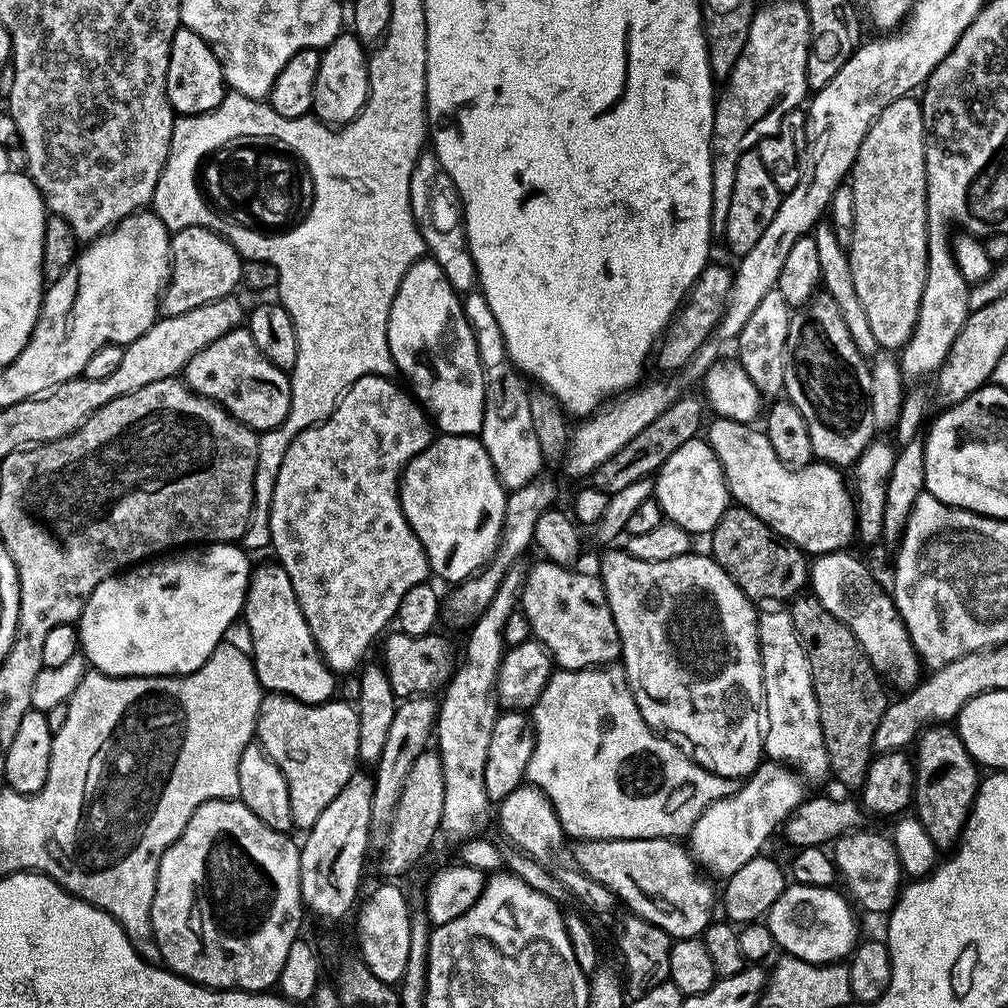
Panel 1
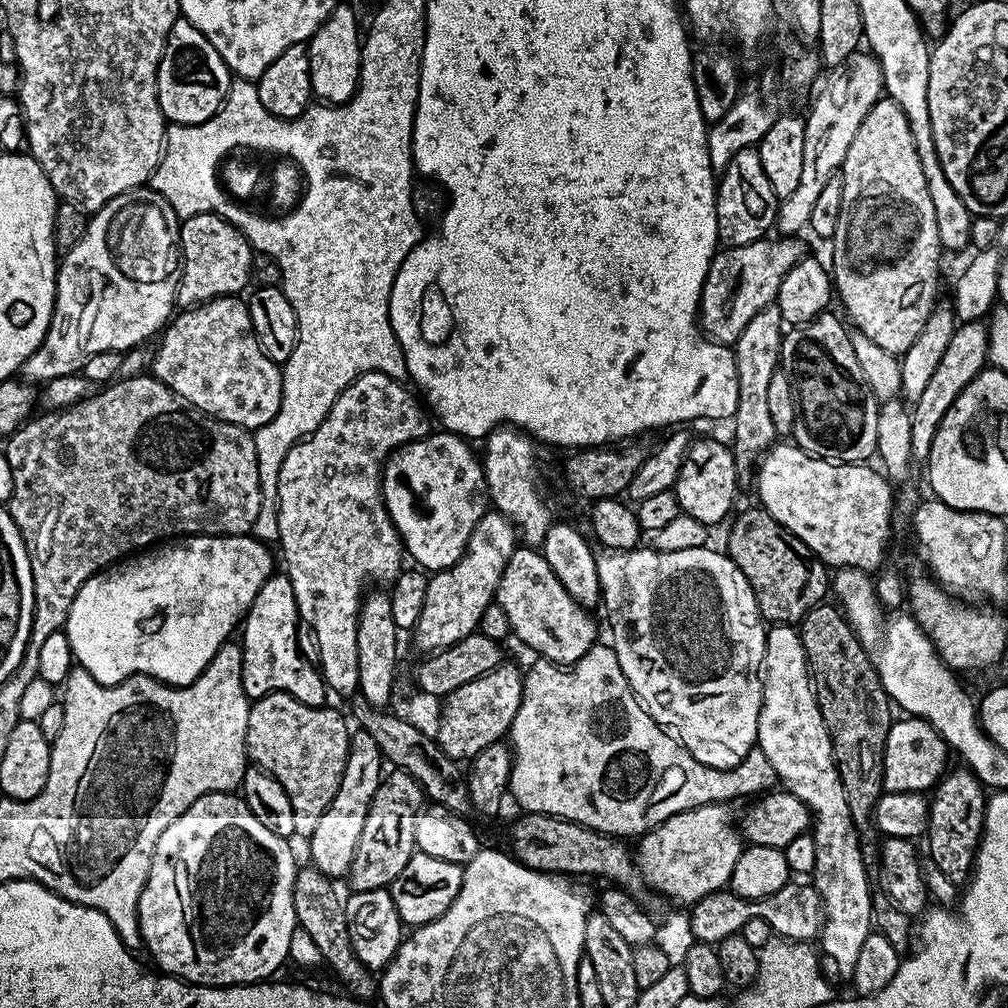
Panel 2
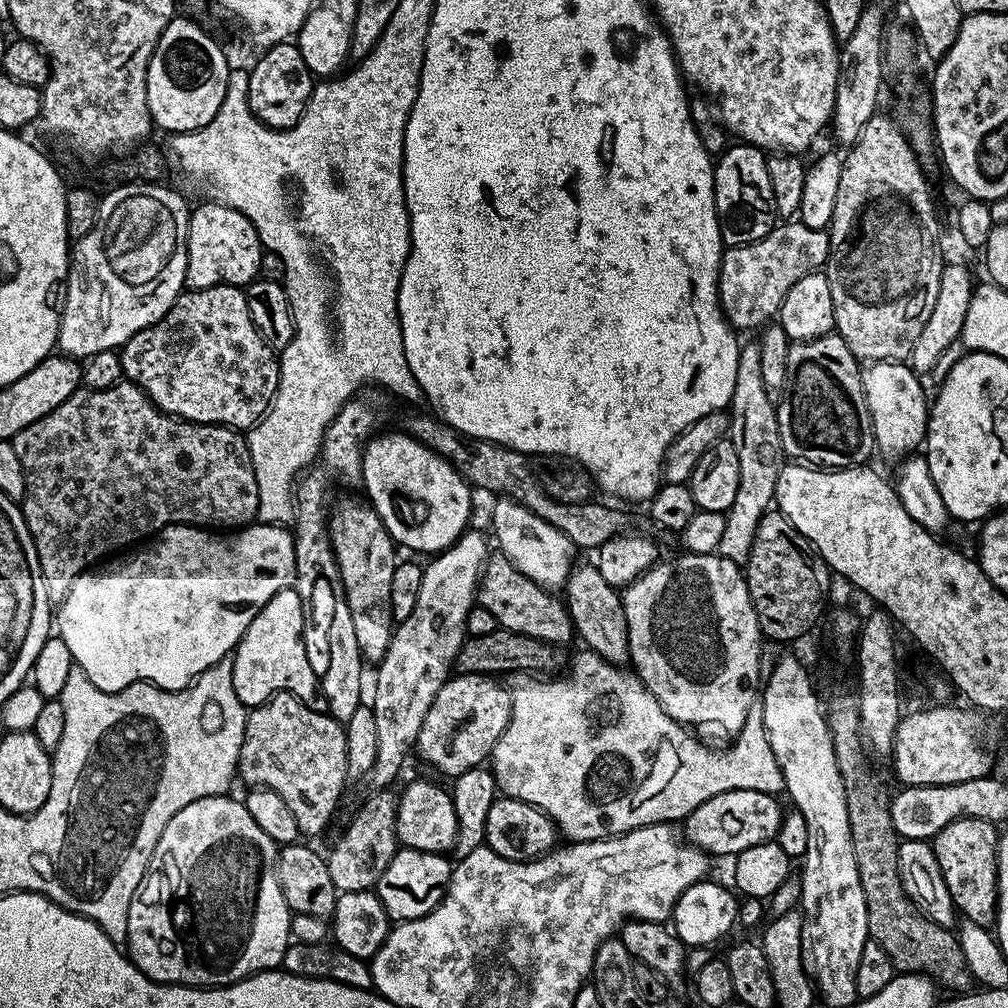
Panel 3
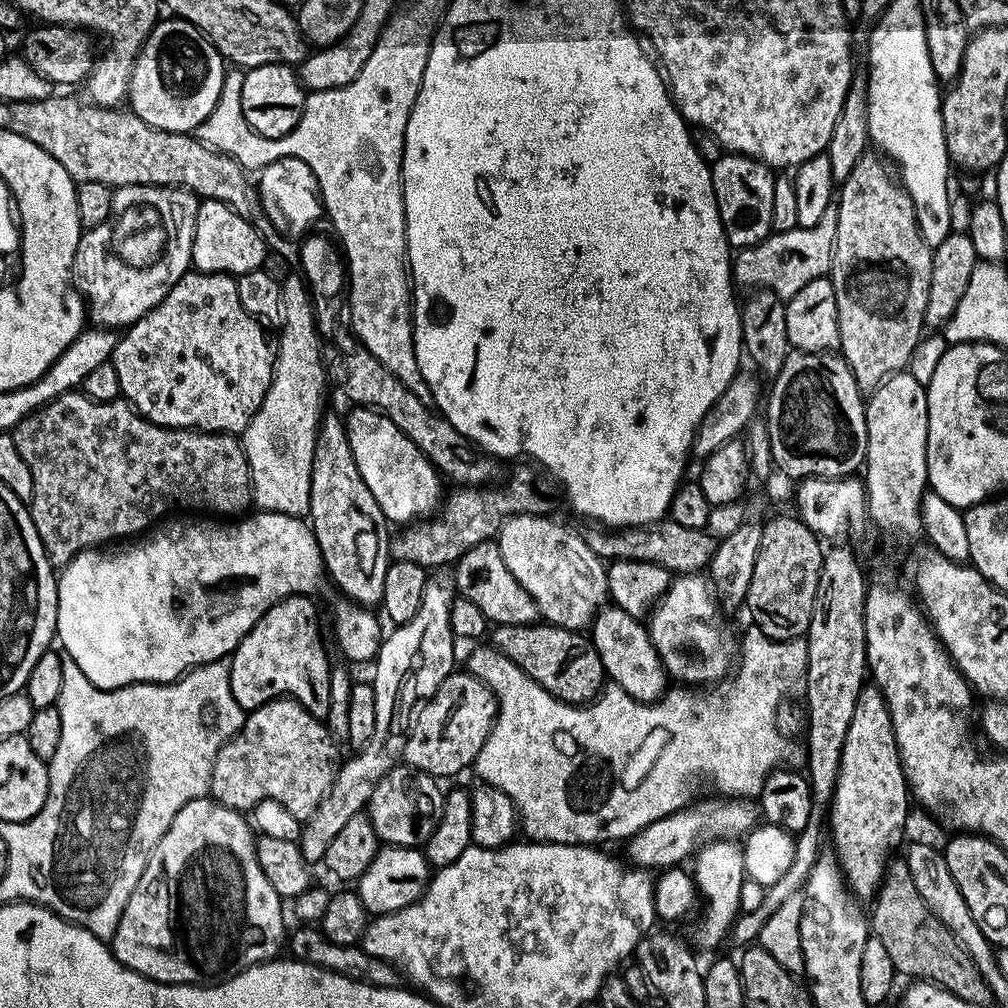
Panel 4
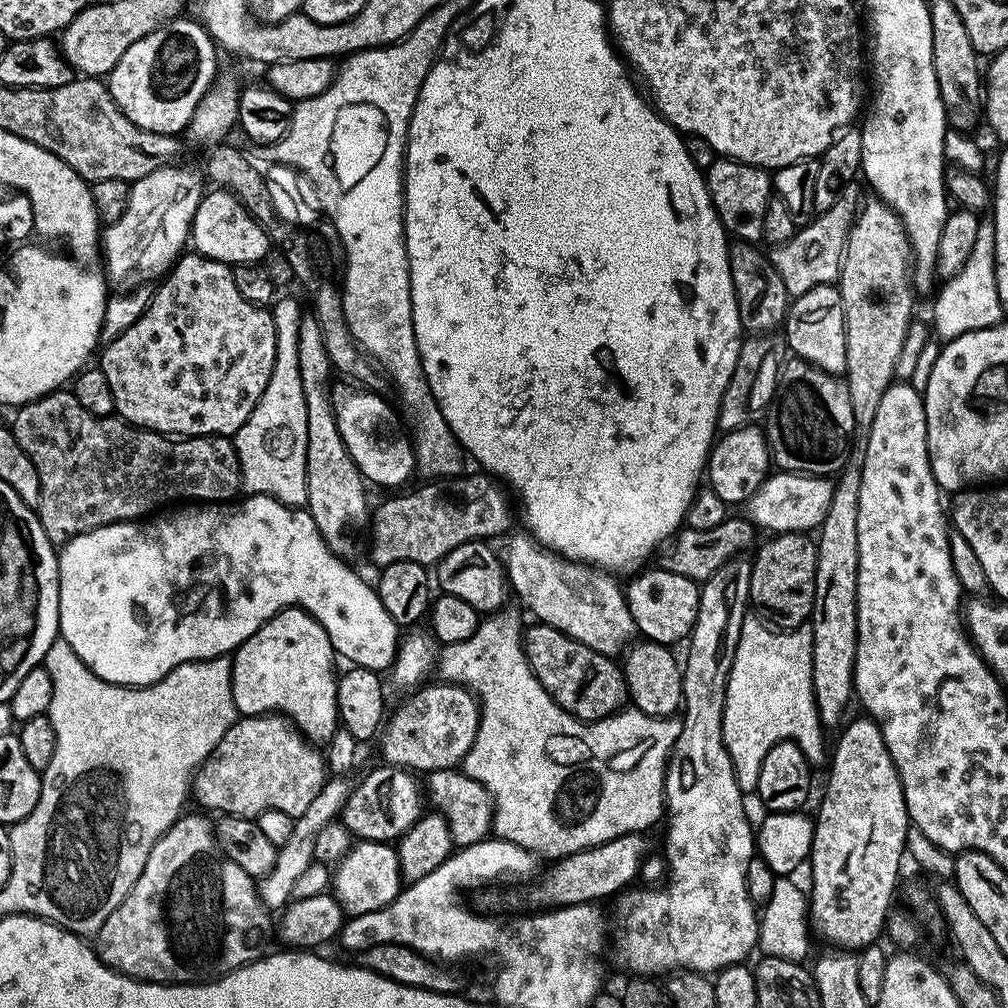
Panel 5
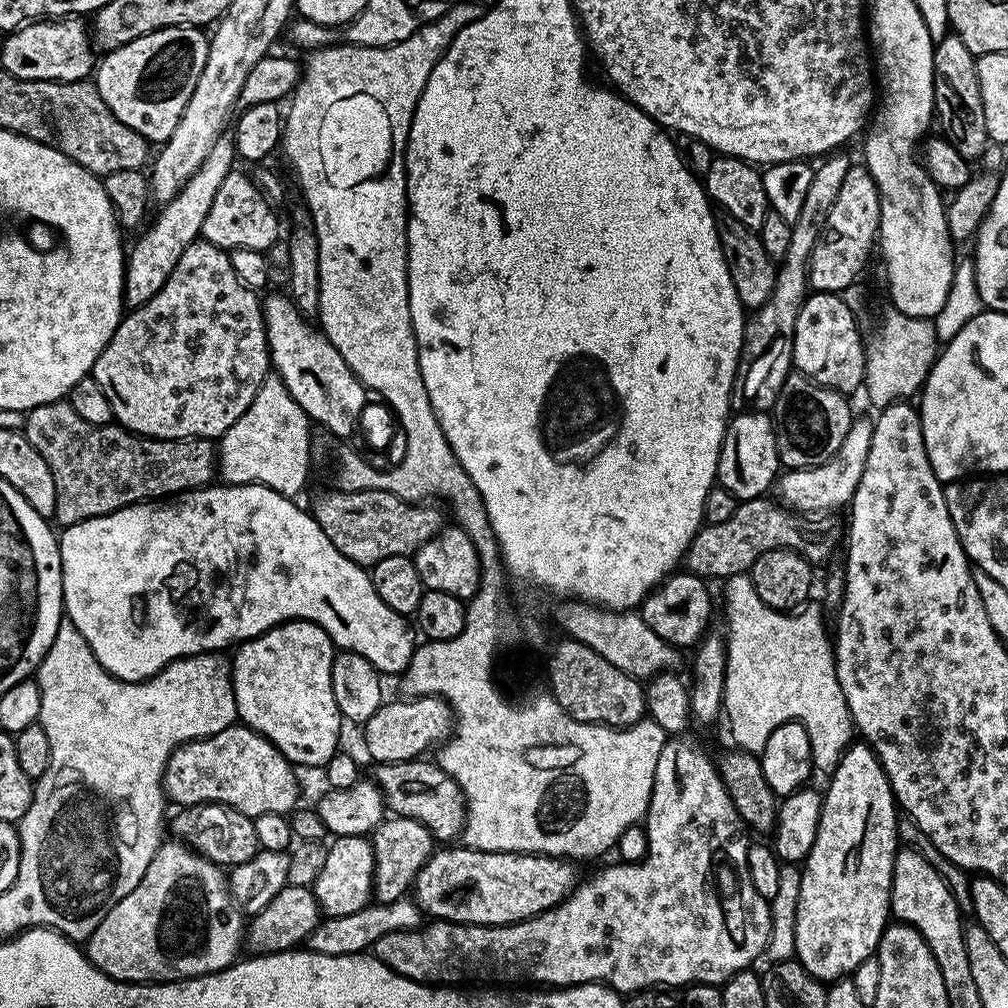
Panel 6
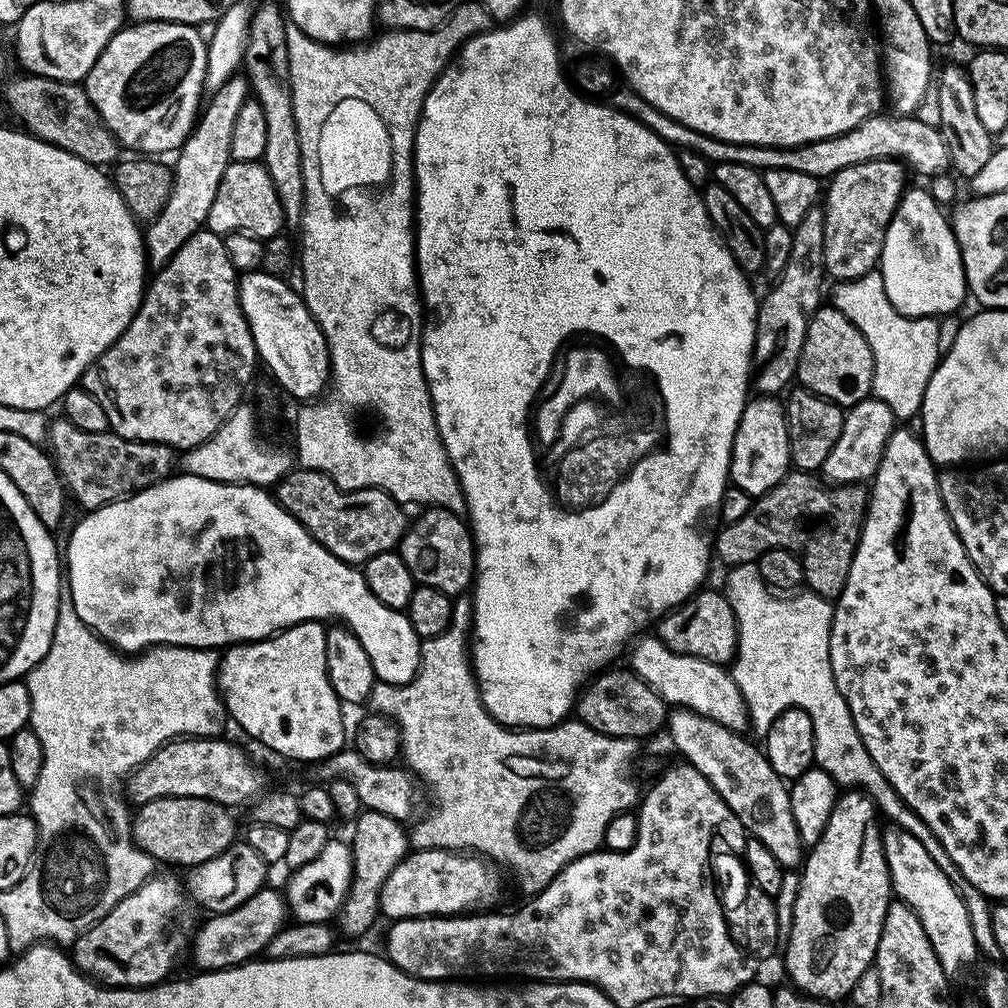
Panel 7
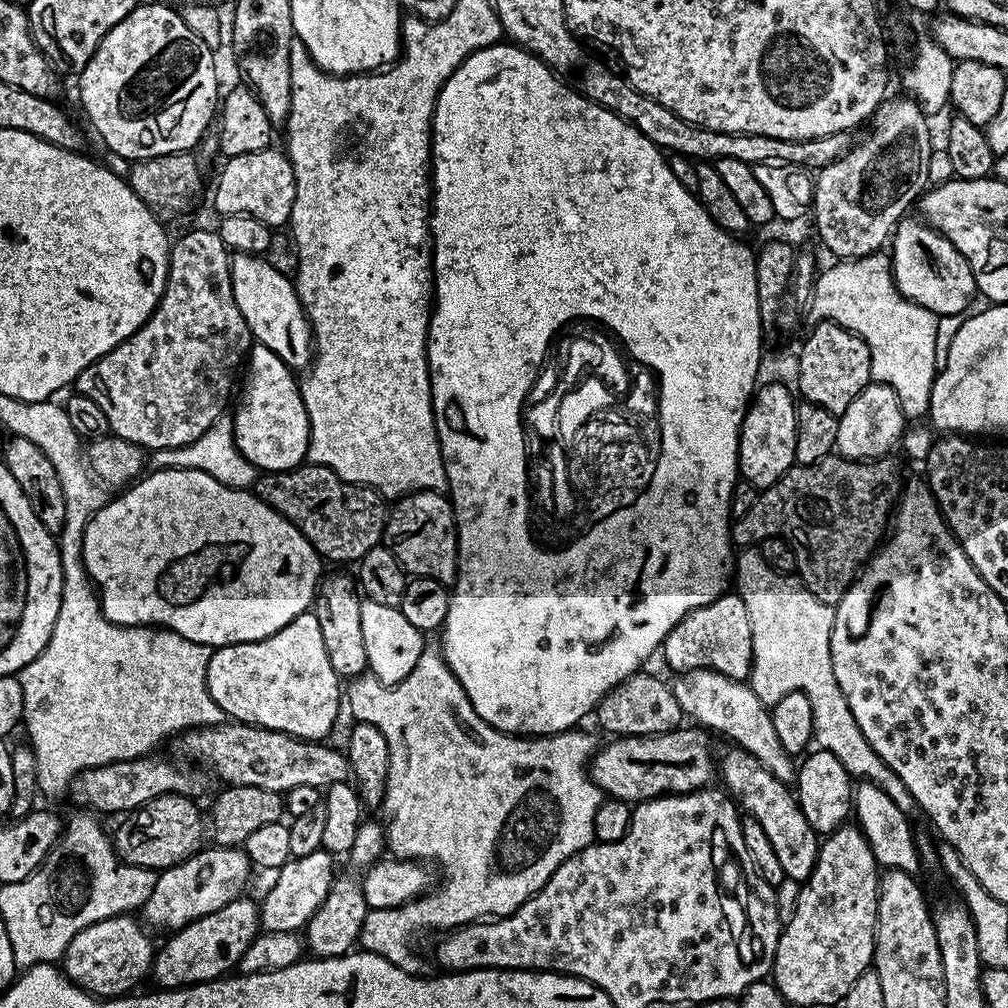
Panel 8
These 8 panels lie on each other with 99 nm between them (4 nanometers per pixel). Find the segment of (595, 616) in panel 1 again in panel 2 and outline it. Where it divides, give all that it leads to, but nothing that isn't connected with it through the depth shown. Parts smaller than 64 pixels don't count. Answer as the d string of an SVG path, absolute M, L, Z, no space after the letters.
M518 546L507 558L494 600L502 606L502 610L506 610L506 618L510 618L512 636L520 639L526 647L533 648L537 657L551 660L553 664L576 664L582 658L582 654L589 652L593 644L597 643L596 620L592 617L593 613L584 605L577 604L576 599L562 586L562 582L558 582L544 555L535 547Z

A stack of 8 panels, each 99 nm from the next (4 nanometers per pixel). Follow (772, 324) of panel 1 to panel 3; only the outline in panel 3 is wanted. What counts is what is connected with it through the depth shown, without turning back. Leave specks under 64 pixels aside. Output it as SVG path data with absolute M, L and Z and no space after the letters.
M745 343L738 354L738 374L734 374L734 394L730 405L730 442L738 454L738 494L725 515L726 530L722 530L719 555L733 560L736 565L747 565L754 546L758 522L773 507L780 472L786 457L782 434L778 434L776 405L766 398L762 382L762 354L759 343Z

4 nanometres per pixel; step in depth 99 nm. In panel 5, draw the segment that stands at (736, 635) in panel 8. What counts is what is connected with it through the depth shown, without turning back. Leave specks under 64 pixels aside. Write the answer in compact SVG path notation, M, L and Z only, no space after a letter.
M653 566L649 572L640 570L626 584L626 595L630 615L636 623L636 632L645 641L654 644L676 646L676 643L687 641L692 635L692 627L698 618L698 598L700 584L690 578L682 578L682 574L674 574L670 570Z

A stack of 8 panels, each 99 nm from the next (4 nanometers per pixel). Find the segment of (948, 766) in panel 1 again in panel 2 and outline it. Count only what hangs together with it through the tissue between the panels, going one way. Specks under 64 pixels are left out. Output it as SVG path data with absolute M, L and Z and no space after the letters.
M967 767L949 771L936 785L928 806L927 855L957 886L963 885L972 875L976 863L976 851L980 848L980 837L984 834L984 809L986 789Z

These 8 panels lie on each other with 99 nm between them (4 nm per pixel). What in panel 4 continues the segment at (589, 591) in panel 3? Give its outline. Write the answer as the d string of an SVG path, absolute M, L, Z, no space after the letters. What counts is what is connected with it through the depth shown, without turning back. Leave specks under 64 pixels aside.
M604 606L596 613L590 625L590 639L602 658L604 675L616 684L630 698L643 704L654 704L664 695L670 684L670 677L664 671L664 663L654 650L648 629L637 617L626 614L626 610L615 606Z

